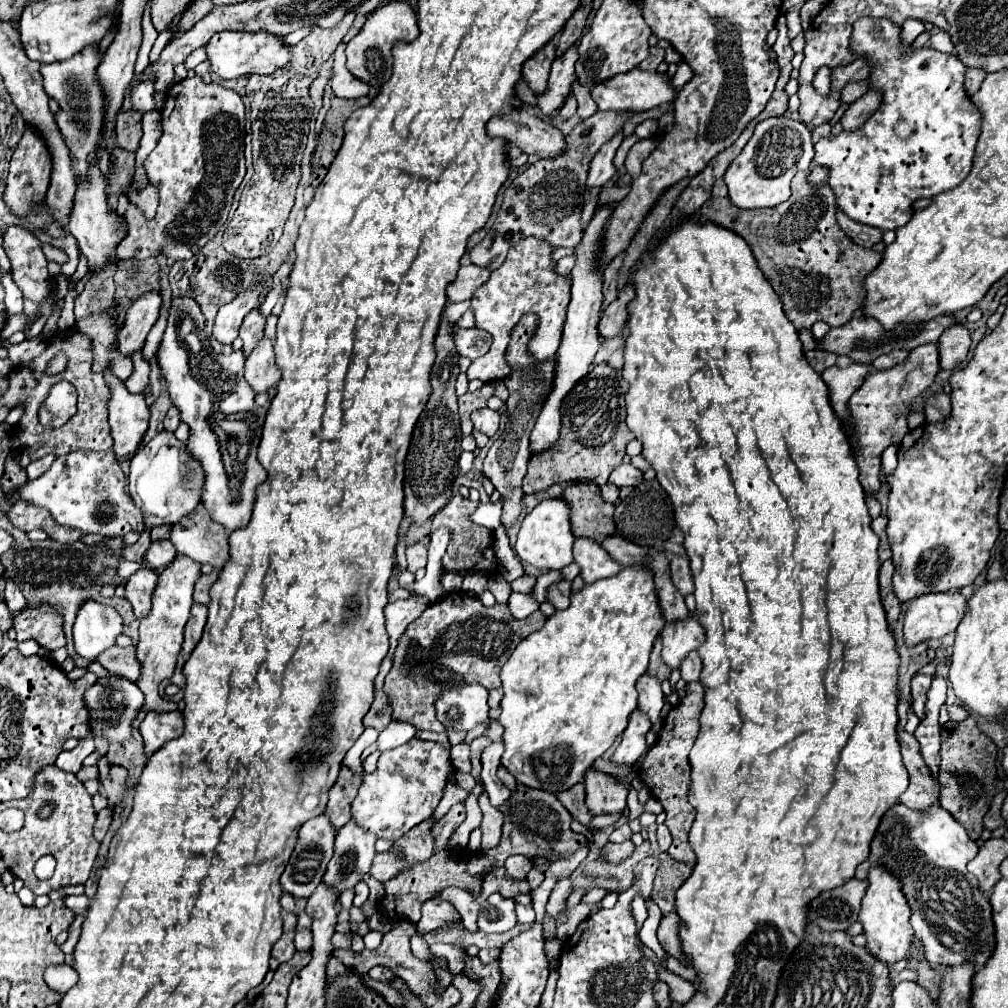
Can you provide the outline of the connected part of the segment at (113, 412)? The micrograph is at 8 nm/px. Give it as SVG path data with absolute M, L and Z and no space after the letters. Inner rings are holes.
M110 370L104 372L112 398L108 402L110 410L110 434L114 438L114 456L116 460L128 460L138 452L138 444L142 442L148 430L148 404L144 394L128 394L124 382L118 382Z

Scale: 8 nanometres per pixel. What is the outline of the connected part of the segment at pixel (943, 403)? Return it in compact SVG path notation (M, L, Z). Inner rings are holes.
M940 392L940 394L928 396L924 400L924 414L926 414L928 422L942 420L942 418L948 416L948 412L950 412L950 398L948 398L948 394Z

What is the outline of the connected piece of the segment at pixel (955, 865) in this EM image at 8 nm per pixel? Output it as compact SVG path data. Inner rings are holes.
M900 802L894 804L884 816L872 840L872 858L882 864L886 870L896 874L902 880L902 890L912 908L912 928L922 944L924 958L930 966L958 966L964 962L972 962L976 970L984 966L994 954L996 936L992 922L992 906L988 896L978 886L978 880L966 870L966 864L976 858L978 844L970 840L968 832L962 824L954 822L940 804L932 806L928 812L916 812Z

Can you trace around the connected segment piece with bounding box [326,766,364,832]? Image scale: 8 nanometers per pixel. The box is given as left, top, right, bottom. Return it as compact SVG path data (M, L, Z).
M342 766L338 782L330 790L330 800L326 806L326 816L330 818L330 824L334 832L338 832L352 816L350 816L350 804L356 798L358 788L362 786L364 774L354 774L346 766Z

